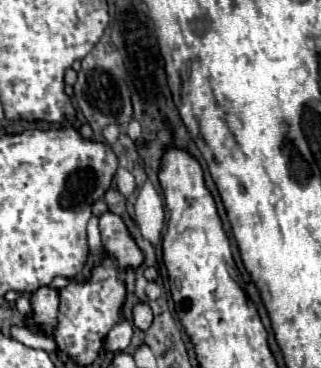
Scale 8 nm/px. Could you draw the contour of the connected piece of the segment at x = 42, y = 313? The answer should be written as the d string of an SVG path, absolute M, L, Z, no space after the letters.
M38 288L32 294L32 308L34 308L34 320L32 322L24 322L26 328L34 330L34 324L40 324L48 334L52 334L54 326L56 326L56 310L58 310L58 292L52 288Z

